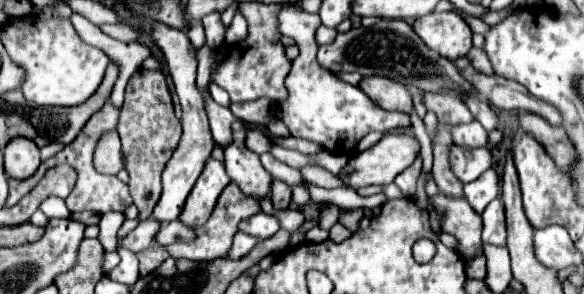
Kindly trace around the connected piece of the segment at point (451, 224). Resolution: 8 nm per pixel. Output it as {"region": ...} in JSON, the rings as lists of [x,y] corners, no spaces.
{"region":[[[439,192],[437,196],[431,198],[431,208],[441,218],[441,230],[457,238],[459,254],[465,260],[483,254],[481,220],[465,198],[449,198],[447,194]]]}

